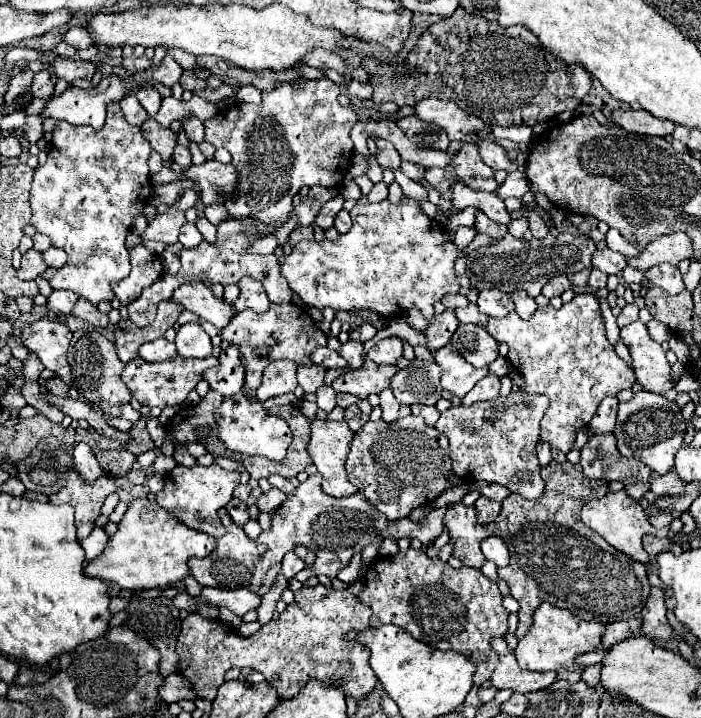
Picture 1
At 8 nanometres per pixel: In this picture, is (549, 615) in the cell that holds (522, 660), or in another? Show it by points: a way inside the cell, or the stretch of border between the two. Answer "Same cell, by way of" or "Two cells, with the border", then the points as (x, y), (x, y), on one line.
Same cell, by way of (542, 638)

